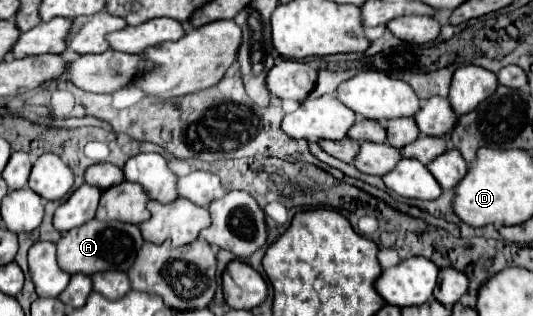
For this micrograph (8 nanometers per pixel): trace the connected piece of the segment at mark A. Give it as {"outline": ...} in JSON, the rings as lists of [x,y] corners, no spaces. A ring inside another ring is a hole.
{"outline":[[[94,218],[62,234],[62,238],[56,244],[58,264],[68,274],[88,274],[88,276],[102,270],[128,270],[134,264],[136,254],[142,248],[142,244],[144,244],[144,238],[138,226]]]}

